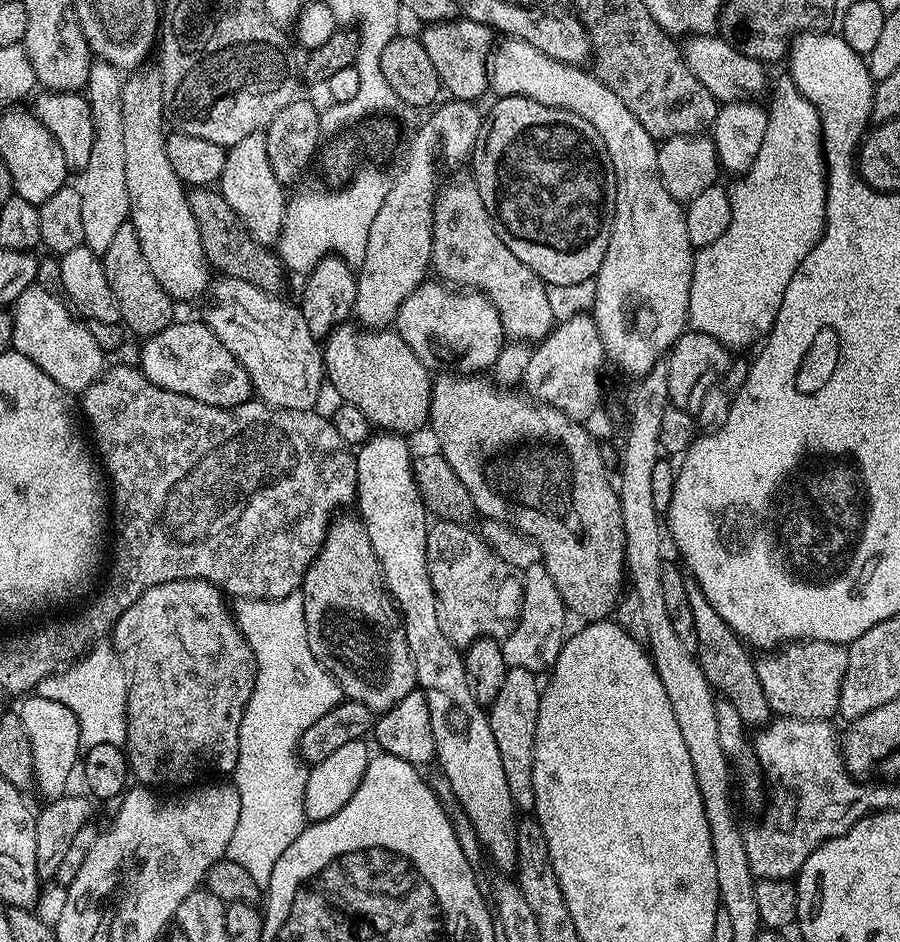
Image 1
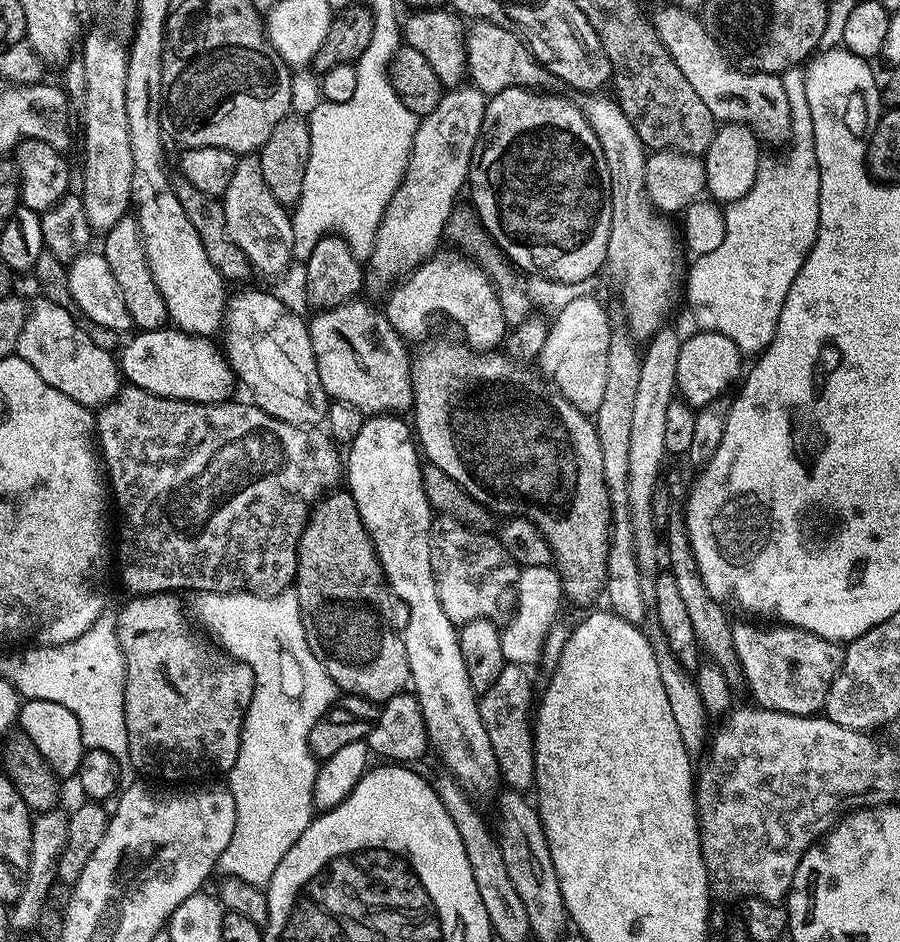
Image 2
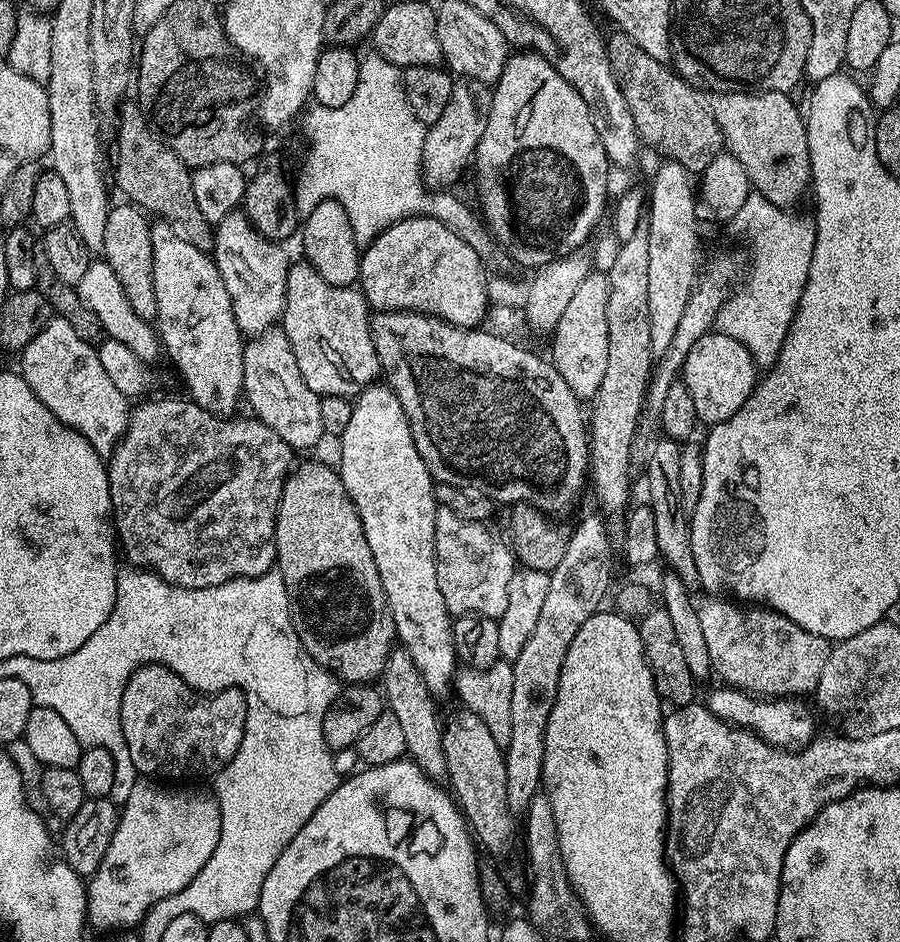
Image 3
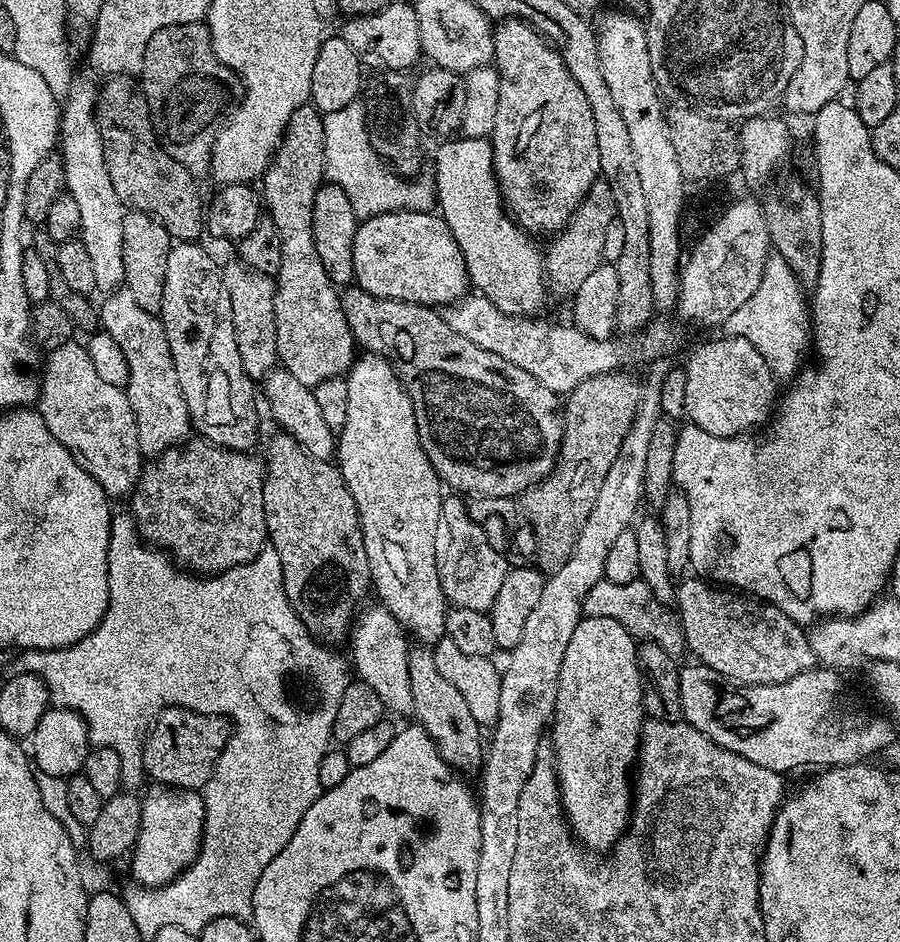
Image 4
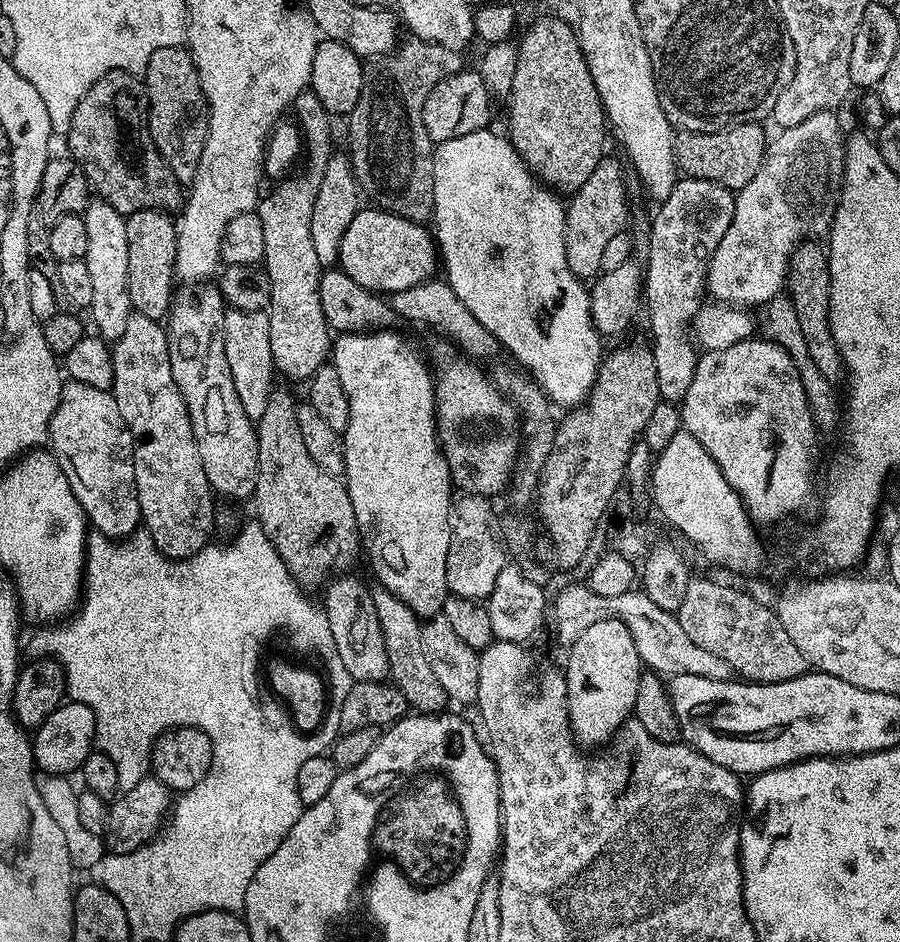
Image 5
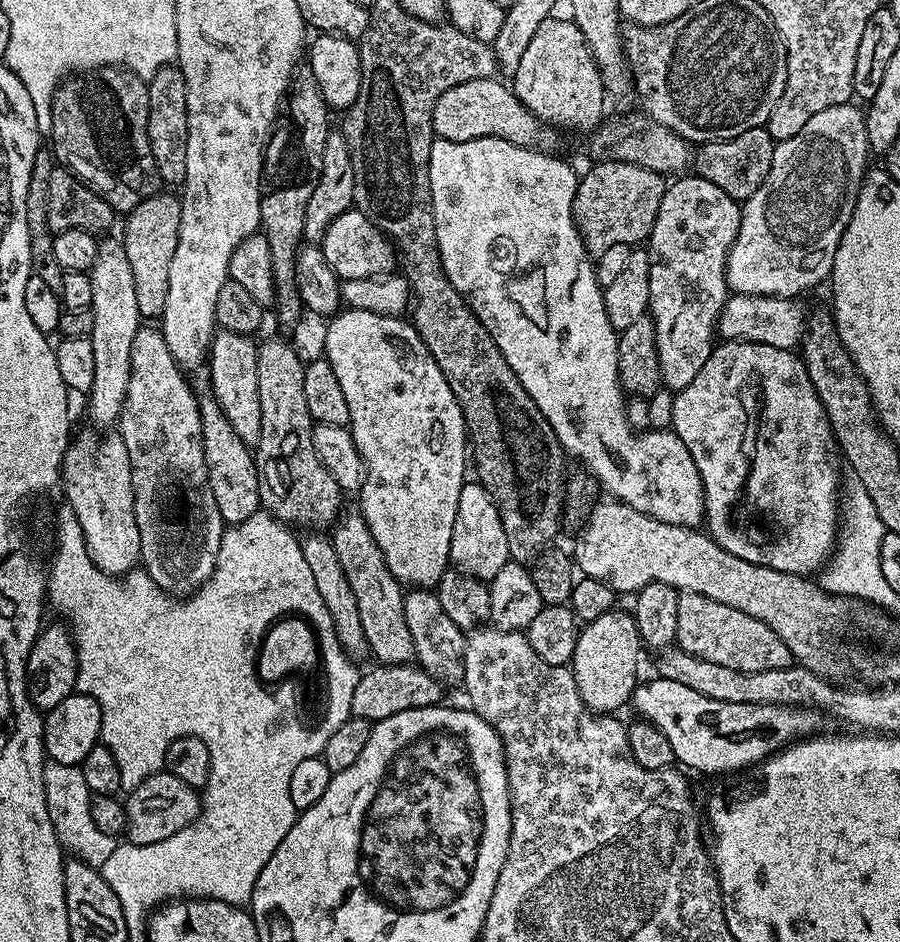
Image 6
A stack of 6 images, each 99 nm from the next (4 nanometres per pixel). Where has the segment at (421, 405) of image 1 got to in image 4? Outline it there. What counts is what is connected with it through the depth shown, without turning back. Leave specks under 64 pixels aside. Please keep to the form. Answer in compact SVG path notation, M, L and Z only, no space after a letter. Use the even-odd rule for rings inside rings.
M311 103L298 106L298 110L290 114L284 138L262 177L262 204L267 219L278 230L282 250L280 265L274 273L276 355L283 368L310 389L318 382L326 382L326 378L344 376L358 356L357 342L350 334L340 305L341 293L326 274L322 262L318 262L318 249L314 246L314 194L318 194L321 184L325 183L325 150L323 115Z

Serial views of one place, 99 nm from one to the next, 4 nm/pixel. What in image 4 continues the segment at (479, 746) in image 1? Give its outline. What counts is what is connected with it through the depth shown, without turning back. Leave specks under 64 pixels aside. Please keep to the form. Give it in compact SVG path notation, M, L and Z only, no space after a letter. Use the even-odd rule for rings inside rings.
M371 354L361 355L348 369L346 379L350 386L348 418L346 426L338 433L335 459L338 461L340 477L346 482L358 506L366 558L372 571L370 584L375 599L384 605L413 641L424 646L435 646L438 641L445 639L444 627L448 617L434 554L442 481L434 466L430 466L426 450L422 450L412 399L389 360Z

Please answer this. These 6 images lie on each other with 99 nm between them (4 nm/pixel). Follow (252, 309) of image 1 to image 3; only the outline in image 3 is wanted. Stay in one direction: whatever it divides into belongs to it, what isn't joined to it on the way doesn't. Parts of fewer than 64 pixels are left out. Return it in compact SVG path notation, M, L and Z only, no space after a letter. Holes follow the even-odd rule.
M270 327L245 343L243 399L252 407L251 415L270 426L294 450L312 448L320 439L325 439L320 397L306 386L283 327Z

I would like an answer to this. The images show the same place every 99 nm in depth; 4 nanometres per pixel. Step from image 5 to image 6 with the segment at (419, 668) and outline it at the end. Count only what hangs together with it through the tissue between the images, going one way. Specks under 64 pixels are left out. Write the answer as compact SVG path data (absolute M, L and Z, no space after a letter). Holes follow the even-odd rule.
M345 511L337 519L330 532L330 539L334 550L338 554L338 562L342 564L342 570L346 574L346 582L350 582L350 590L354 590L354 602L358 602L358 618L362 618L362 632L366 634L368 651L382 664L407 664L416 655L414 638L410 634L410 626L406 626L406 614L404 613L405 589L400 581L390 574L390 566L386 566L386 558L382 558L382 550L378 542L374 542L374 534L370 534L370 526L366 526L364 517L359 511Z

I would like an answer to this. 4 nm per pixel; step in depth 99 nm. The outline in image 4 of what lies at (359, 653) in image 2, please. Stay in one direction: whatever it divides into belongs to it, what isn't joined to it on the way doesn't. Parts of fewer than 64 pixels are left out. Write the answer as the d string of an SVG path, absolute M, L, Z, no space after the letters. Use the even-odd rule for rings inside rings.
M280 430L277 433L277 436L268 444L268 456L266 455L266 467L264 469L262 502L264 503L264 513L266 514L268 540L270 541L270 546L274 550L278 550L278 558L282 558L282 578L284 579L286 598L290 602L292 609L298 614L298 618L306 626L306 630L314 639L319 640L325 646L340 646L336 644L342 643L343 640L345 643L349 639L352 625L356 619L356 613L361 605L369 599L367 596L370 596L370 577L372 571L366 558L366 546L362 538L362 526L360 525L358 506L354 502L354 498L350 494L346 482L340 477L340 469L335 463L314 458L309 452L304 451L298 441L288 432Z

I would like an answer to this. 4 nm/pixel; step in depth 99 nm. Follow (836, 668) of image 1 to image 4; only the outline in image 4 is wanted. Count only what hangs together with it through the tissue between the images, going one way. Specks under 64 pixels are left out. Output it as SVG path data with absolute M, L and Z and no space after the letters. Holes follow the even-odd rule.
M695 579L677 587L676 599L680 627L684 629L684 643L687 651L692 651L699 663L722 674L732 683L745 686L790 682L790 678L798 678L798 674L817 667L818 661L808 641L808 632L801 625L795 624L783 610L772 604L765 604L762 600L749 598L739 591L713 586L707 579Z

